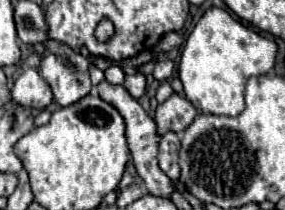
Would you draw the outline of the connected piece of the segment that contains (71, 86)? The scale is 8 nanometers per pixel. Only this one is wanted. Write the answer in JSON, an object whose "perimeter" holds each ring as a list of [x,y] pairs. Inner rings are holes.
{"perimeter":[[[52,40],[46,42],[40,74],[50,84],[54,102],[58,102],[60,106],[70,106],[82,100],[90,92],[92,88],[90,76],[88,76],[90,62],[94,62],[102,70],[114,64],[104,58],[92,58],[92,56],[84,58],[78,52],[70,50],[68,46],[52,42]]]}

